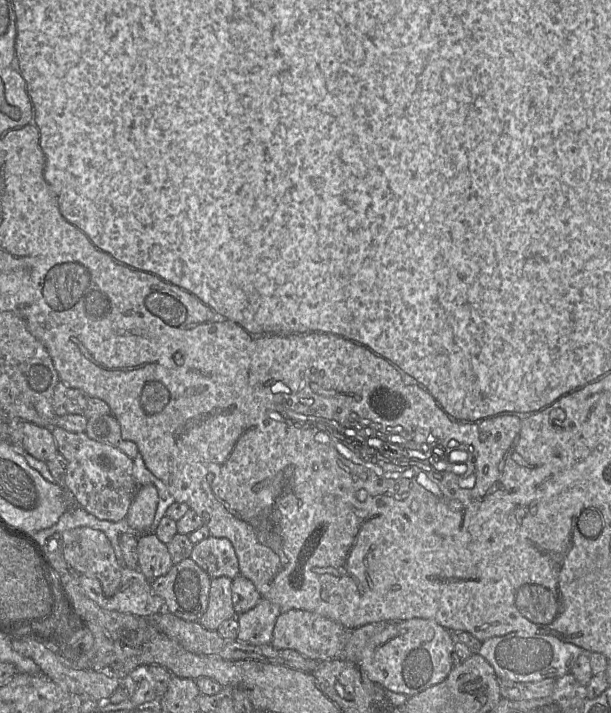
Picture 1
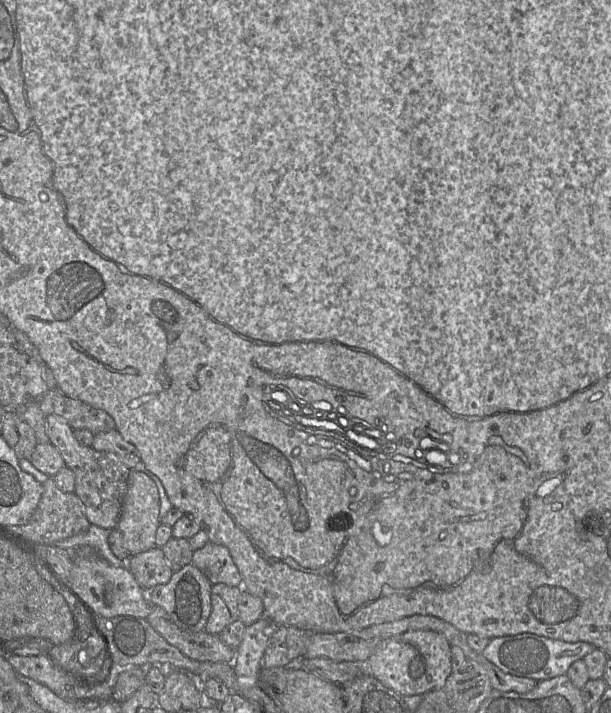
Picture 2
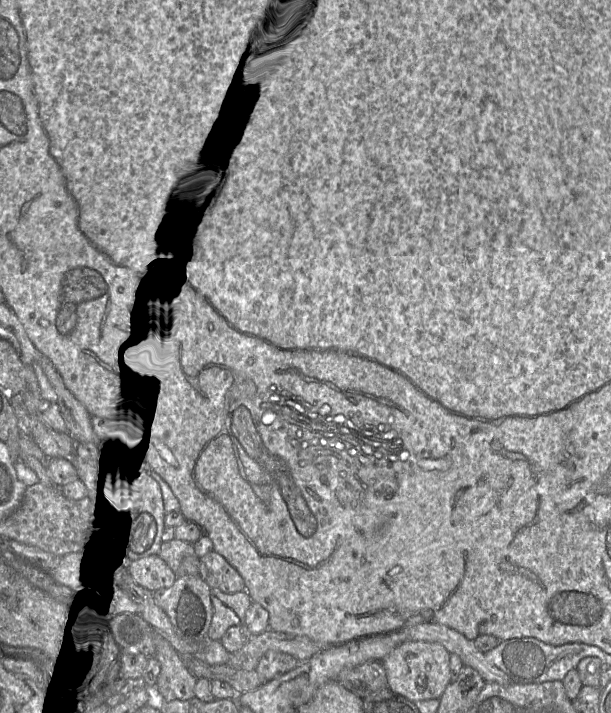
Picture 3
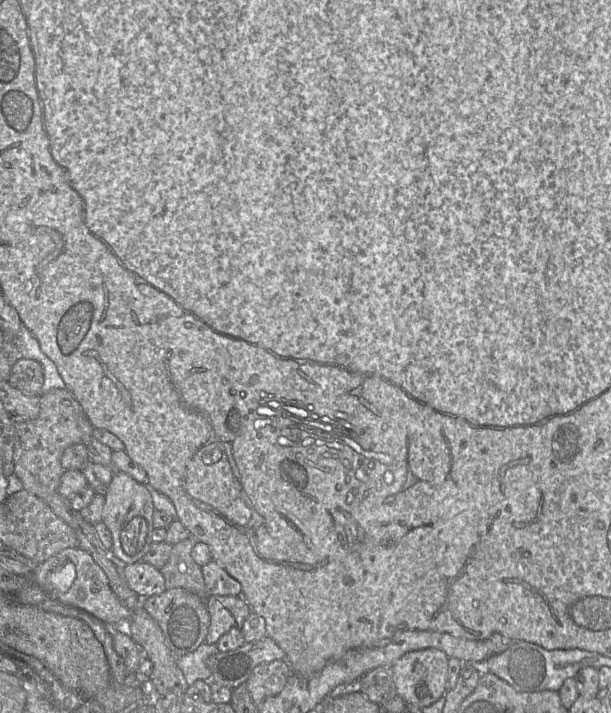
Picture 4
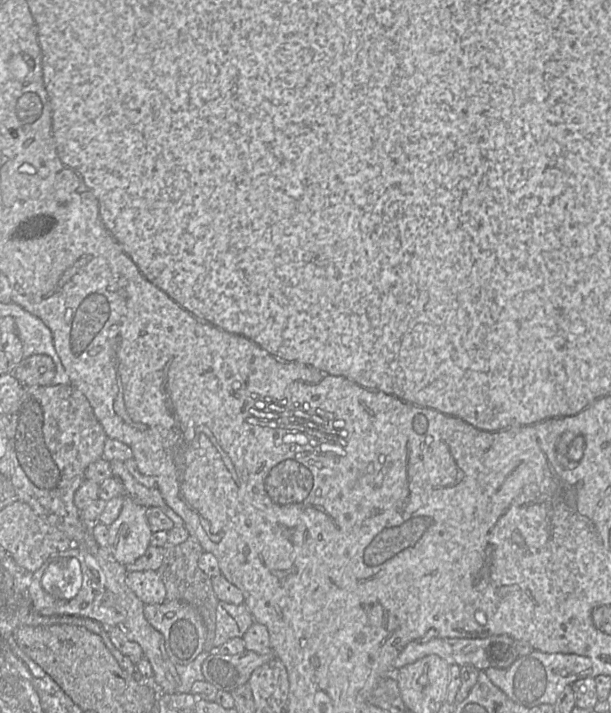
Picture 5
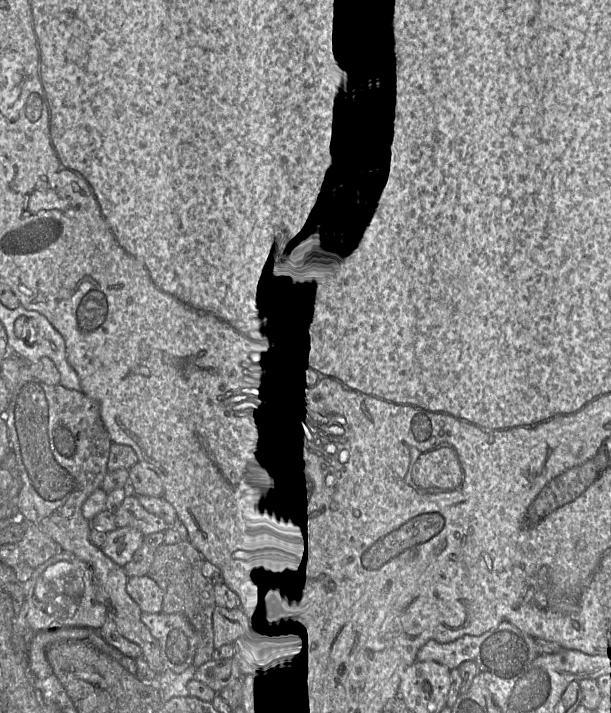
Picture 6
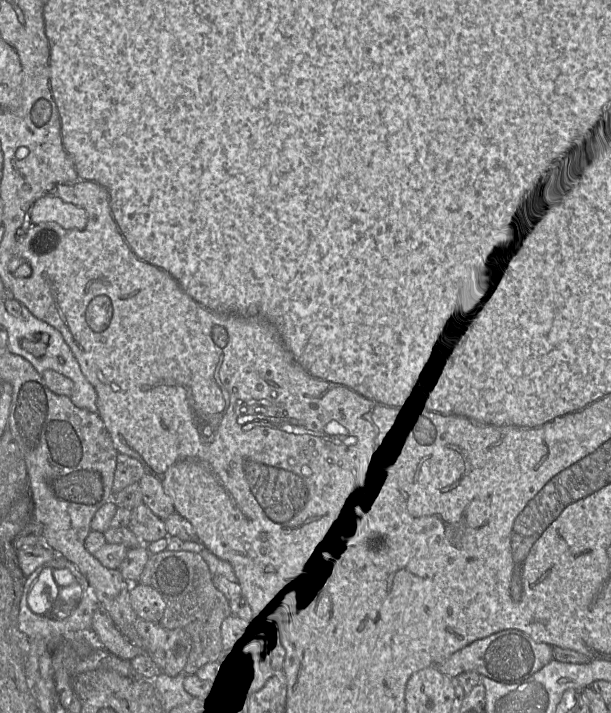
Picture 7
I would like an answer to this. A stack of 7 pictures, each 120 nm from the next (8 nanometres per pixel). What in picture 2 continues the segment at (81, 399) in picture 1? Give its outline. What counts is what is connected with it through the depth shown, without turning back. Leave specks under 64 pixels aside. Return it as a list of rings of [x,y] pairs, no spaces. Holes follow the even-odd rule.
[[[59,389],[53,391],[53,413],[64,418],[72,429],[88,429],[93,434],[116,429],[113,418],[104,410],[95,408],[85,402],[66,396]]]

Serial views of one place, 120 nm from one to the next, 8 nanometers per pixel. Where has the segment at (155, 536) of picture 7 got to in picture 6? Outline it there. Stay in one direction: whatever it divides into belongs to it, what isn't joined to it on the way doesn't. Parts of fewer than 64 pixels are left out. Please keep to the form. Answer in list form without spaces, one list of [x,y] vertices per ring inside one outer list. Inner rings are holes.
[[[128,493],[114,516],[117,527],[133,527],[144,536],[157,532],[165,533],[169,528],[163,519],[148,512],[133,493]]]

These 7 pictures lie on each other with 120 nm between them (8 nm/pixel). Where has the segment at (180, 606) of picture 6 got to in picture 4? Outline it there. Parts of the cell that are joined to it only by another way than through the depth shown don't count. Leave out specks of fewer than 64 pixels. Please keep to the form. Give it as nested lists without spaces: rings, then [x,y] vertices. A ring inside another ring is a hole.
[[[188,538],[173,545],[169,560],[159,569],[166,589],[182,588],[203,600],[208,594],[201,567],[191,556],[195,541]]]

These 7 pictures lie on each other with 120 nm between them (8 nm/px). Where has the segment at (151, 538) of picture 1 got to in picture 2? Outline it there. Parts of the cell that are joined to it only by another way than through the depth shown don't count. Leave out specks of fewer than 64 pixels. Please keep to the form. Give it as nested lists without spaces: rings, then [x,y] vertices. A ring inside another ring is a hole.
[[[157,546],[131,556],[127,567],[140,587],[146,591],[150,591],[157,585],[168,583],[174,572],[162,549]]]

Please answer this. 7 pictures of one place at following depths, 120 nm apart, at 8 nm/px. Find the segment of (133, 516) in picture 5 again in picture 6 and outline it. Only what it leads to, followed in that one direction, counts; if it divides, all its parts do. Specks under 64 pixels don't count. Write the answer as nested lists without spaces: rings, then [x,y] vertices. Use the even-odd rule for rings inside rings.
[[[118,527],[107,533],[106,541],[100,549],[113,562],[124,567],[144,543],[144,538],[145,536],[133,527]]]

